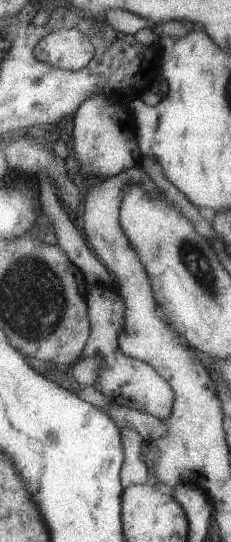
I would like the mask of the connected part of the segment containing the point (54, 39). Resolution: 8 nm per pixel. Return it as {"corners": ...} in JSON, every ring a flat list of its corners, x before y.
{"corners":[[61,29,41,40,35,56,51,66,78,71,93,60,95,46,87,34,77,29]]}

